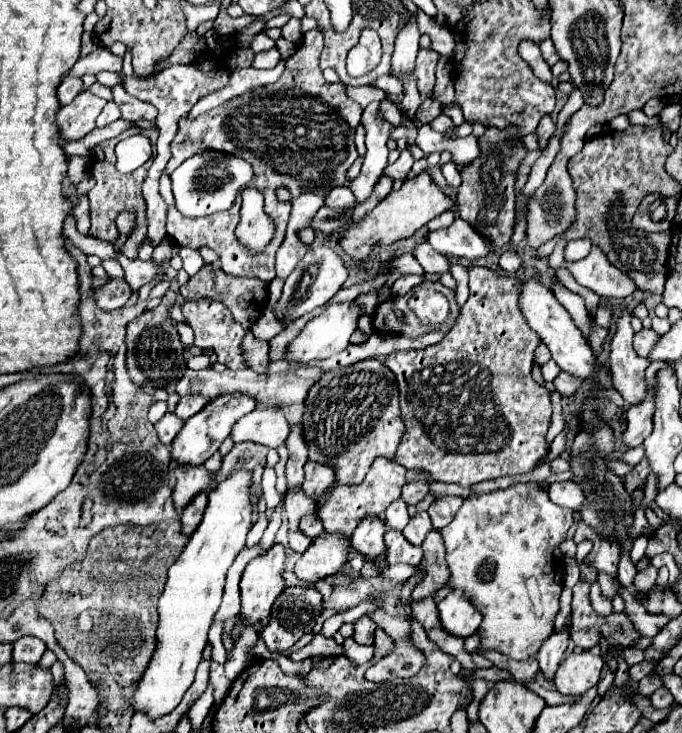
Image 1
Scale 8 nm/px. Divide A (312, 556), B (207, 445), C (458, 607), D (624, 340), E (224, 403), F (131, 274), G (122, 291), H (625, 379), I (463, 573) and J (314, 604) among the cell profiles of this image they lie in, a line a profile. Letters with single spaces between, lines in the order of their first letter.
A
B E
C
D H
F
G
I
J

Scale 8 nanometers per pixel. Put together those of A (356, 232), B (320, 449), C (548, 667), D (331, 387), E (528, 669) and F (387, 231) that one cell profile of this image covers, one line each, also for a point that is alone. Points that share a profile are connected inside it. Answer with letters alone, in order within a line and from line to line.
A F
B D
C
E

